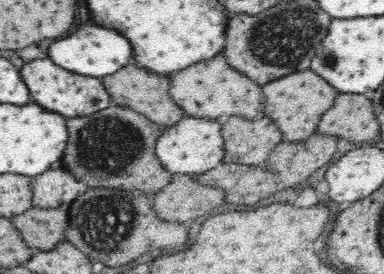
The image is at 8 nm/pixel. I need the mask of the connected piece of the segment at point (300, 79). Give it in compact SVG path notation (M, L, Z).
M304 71L304 73L292 73L288 77L264 85L262 95L266 99L264 113L278 125L278 130L283 134L282 141L286 139L304 141L316 131L316 125L324 115L324 111L332 107L336 91L332 91L332 87L328 87L328 83L318 75L314 75L312 71Z

